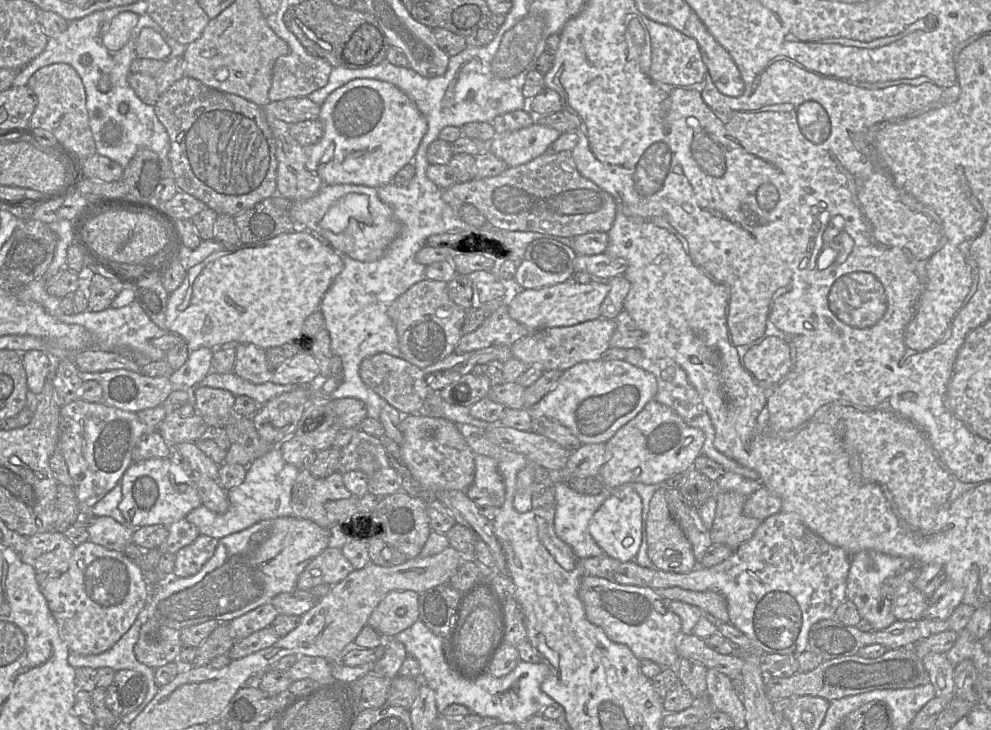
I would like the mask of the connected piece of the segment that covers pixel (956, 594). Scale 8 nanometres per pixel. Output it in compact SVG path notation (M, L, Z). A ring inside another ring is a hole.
M945 579L928 598L923 618L947 620L954 609L962 603L964 588Z

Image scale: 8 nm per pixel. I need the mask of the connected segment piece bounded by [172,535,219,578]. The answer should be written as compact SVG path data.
M200 535L193 543L181 548L175 554L172 577L184 578L198 573L214 555L218 543L216 538Z

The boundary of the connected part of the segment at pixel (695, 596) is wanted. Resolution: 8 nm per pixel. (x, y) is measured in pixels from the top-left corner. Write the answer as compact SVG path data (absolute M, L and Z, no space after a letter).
M667 587L656 590L665 600L678 600L699 607L719 620L729 623L727 602L724 596L715 591L692 591L680 587Z

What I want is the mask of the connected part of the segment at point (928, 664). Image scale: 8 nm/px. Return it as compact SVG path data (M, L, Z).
M931 652L922 658L936 696L954 694L954 667L945 654Z

